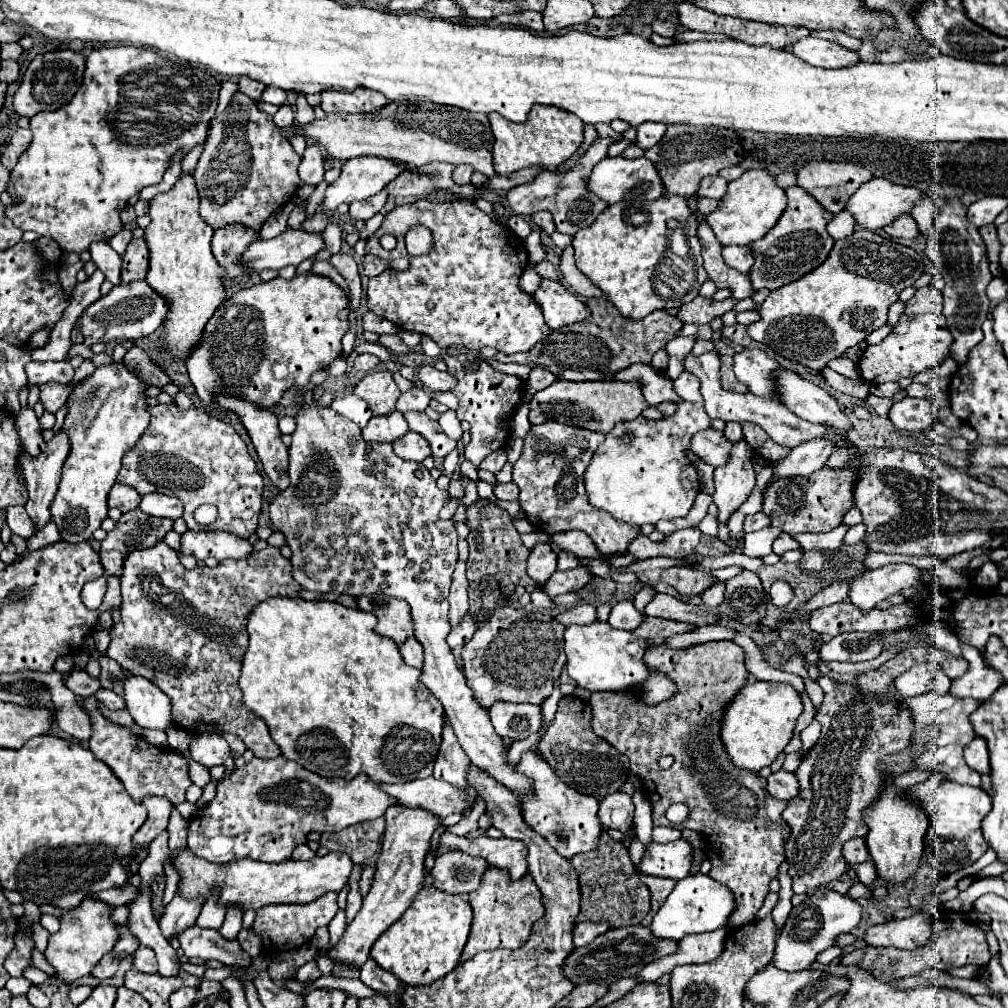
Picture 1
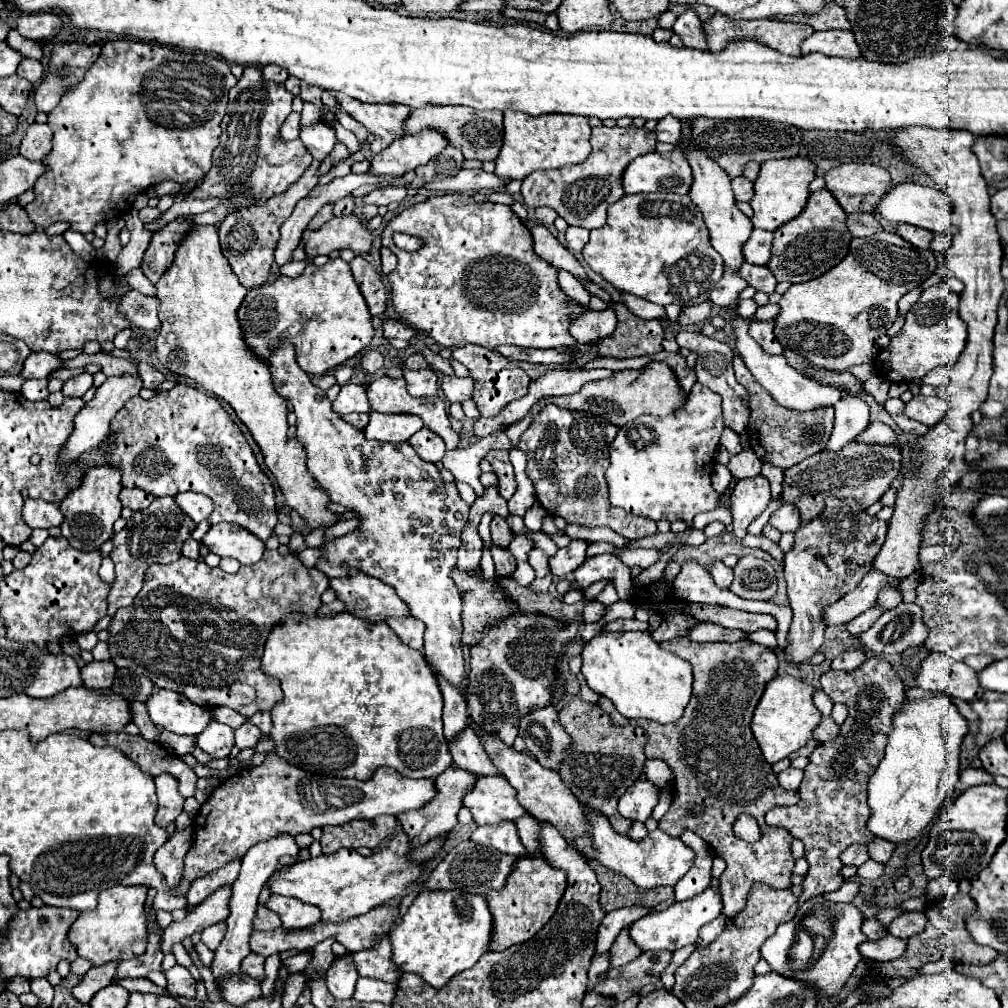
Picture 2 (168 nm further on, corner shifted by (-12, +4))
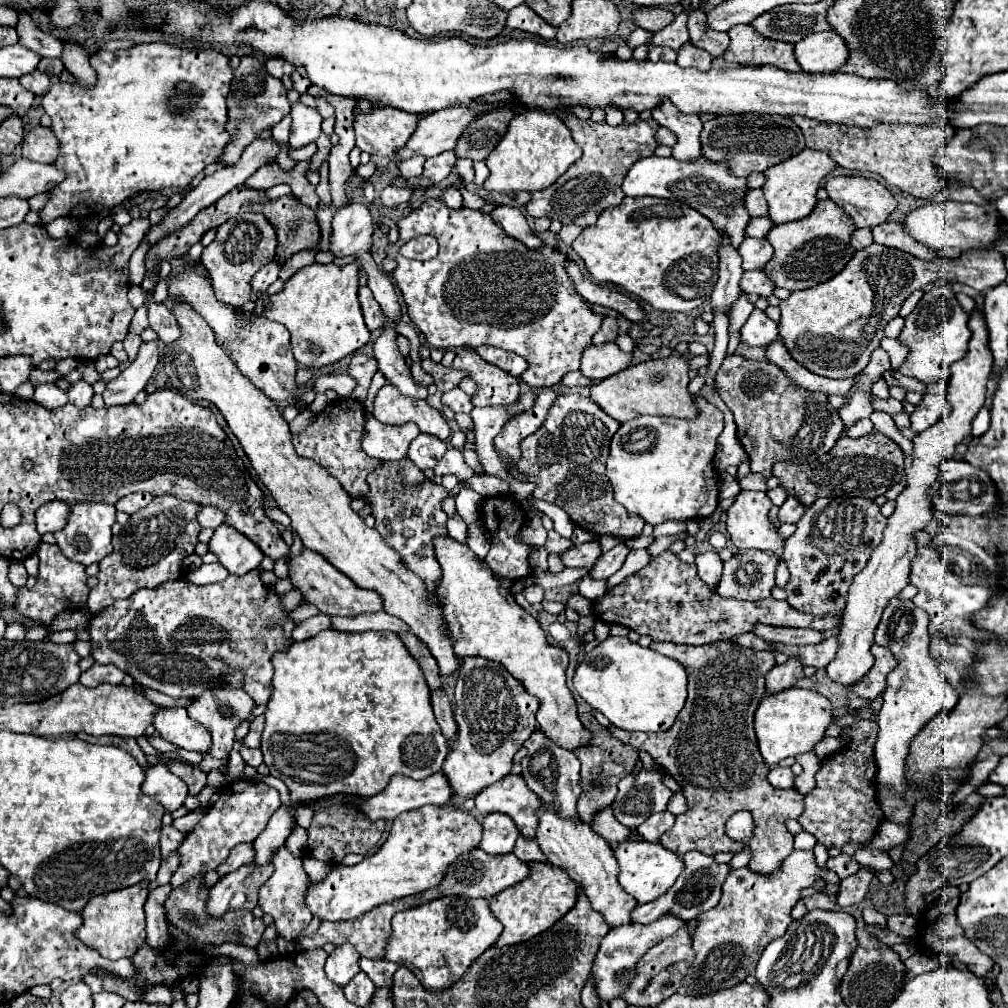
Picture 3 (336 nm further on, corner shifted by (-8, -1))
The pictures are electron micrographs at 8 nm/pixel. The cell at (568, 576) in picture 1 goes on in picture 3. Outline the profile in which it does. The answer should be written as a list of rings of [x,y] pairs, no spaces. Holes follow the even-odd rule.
[[[618,544],[616,548],[604,552],[604,554],[598,558],[596,566],[592,568],[590,576],[592,576],[592,578],[610,578],[614,572],[618,572],[618,570],[622,568],[628,552],[630,552],[630,548],[628,548],[626,544]]]

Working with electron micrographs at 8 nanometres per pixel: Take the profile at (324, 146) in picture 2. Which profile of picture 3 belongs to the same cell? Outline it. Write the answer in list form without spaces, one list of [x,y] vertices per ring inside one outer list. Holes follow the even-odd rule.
[[[294,102],[290,104],[290,116],[292,116],[292,132],[288,146],[302,148],[320,136],[322,116],[316,112],[316,108],[306,106],[302,102]]]

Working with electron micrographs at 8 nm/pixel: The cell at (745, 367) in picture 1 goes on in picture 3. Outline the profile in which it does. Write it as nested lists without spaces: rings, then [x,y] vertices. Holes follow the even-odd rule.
[[[754,308],[750,318],[740,328],[740,334],[746,346],[768,346],[778,338],[778,324],[770,320],[762,310]]]

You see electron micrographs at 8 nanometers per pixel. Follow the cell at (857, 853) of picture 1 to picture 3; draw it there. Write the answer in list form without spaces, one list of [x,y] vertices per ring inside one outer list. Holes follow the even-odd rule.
[[[840,854],[840,856],[836,856],[836,858],[828,858],[826,868],[832,870],[832,872],[836,872],[840,878],[848,878],[848,876],[852,876],[854,872],[860,870],[860,864],[858,864],[852,856]]]

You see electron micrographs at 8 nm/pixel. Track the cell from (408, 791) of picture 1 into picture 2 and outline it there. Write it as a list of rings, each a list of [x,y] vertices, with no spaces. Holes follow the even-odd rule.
[[[504,775],[476,779],[462,803],[470,809],[478,825],[496,825],[524,815],[524,807],[516,799],[516,789],[510,787]]]

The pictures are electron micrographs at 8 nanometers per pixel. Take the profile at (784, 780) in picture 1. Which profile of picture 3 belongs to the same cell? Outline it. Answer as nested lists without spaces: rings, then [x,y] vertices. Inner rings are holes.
[[[772,766],[768,772],[768,780],[776,788],[794,788],[794,774],[790,768],[784,766]]]

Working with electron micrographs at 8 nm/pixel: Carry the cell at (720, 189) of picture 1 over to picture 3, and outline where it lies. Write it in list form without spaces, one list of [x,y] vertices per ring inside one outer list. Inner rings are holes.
[[[750,190],[744,198],[744,206],[750,216],[768,216],[768,202],[764,200],[762,190]]]

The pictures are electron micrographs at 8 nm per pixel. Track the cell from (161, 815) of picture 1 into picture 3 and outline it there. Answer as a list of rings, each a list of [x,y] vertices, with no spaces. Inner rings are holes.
[[[152,764],[146,770],[146,780],[142,782],[142,792],[150,798],[162,802],[166,812],[174,812],[184,804],[188,796],[186,784],[170,772],[166,764]]]

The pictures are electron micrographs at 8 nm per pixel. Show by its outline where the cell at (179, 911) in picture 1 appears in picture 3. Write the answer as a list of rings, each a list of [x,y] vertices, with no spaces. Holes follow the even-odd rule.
[[[250,842],[244,844],[244,846],[236,846],[236,848],[232,850],[232,854],[224,860],[224,864],[218,866],[218,872],[220,872],[220,876],[224,876],[224,874],[228,874],[228,872],[234,872],[234,870],[238,870],[240,866],[250,864],[252,858],[254,858],[254,854],[252,854],[252,844],[250,844]]]

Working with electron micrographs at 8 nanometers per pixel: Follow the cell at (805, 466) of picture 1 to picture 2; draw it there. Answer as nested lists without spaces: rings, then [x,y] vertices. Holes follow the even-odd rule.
[[[840,399],[836,405],[836,423],[832,429],[832,435],[828,439],[826,451],[838,453],[846,443],[854,441],[868,425],[868,405],[864,401],[854,399]]]

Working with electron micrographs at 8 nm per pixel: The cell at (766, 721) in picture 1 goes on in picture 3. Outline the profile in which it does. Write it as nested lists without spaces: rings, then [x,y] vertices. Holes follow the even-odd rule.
[[[788,688],[784,692],[772,694],[768,698],[762,698],[756,718],[754,718],[754,730],[758,738],[758,748],[768,766],[776,766],[780,760],[788,756],[798,756],[804,752],[810,752],[822,738],[832,722],[832,704],[826,696],[802,690],[802,688]]]

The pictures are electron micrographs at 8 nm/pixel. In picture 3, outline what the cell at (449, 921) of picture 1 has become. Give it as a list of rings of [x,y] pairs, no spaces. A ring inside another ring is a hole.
[[[442,896],[428,904],[394,914],[392,938],[386,946],[386,960],[416,970],[418,980],[426,990],[450,988],[468,966],[490,946],[496,944],[502,934],[500,920],[488,908],[488,900],[466,896]]]

